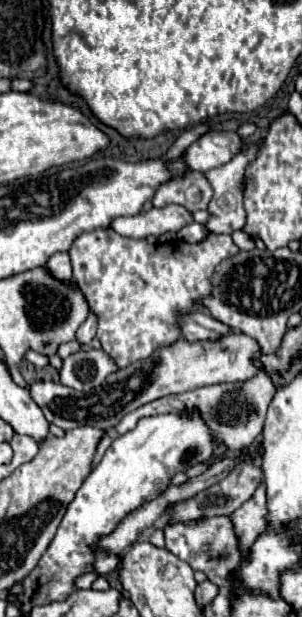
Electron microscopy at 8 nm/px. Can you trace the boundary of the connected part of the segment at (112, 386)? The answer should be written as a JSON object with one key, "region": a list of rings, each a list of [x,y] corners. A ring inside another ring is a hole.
{"region":[[[232,332],[226,338],[218,338],[214,342],[188,342],[184,338],[178,338],[170,346],[160,346],[150,360],[134,362],[106,378],[106,382],[100,388],[94,388],[90,392],[78,392],[68,386],[56,384],[56,382],[34,382],[30,386],[32,400],[40,406],[44,412],[46,420],[50,424],[56,424],[64,430],[78,428],[78,426],[96,426],[110,430],[114,428],[122,416],[128,412],[158,400],[168,394],[180,394],[188,392],[200,386],[210,386],[210,384],[222,384],[222,382],[246,382],[254,378],[254,374],[260,372],[260,368],[254,364],[254,358],[260,362],[264,372],[270,376],[282,374],[282,358],[280,354],[274,354],[276,358],[260,356],[260,346],[254,338],[242,334],[242,332]],[[266,358],[266,362],[264,362]]]}

